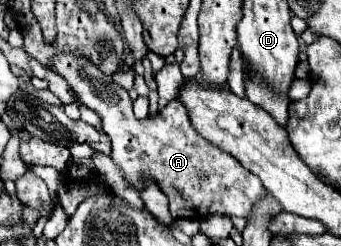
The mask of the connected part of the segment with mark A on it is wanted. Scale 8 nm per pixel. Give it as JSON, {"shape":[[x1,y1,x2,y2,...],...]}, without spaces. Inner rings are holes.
{"shape":[[62,54,52,58,50,68,72,86,80,104,92,108,102,118,104,130,112,140,112,162,124,170,126,180,136,190,142,190,144,176,154,178,168,196,174,218,208,218,212,214,250,216,254,202,264,194,262,182,228,152,198,136,192,130,186,108,178,100,172,100,154,118,138,120,132,112,128,92,116,86,90,60,76,54]]}

